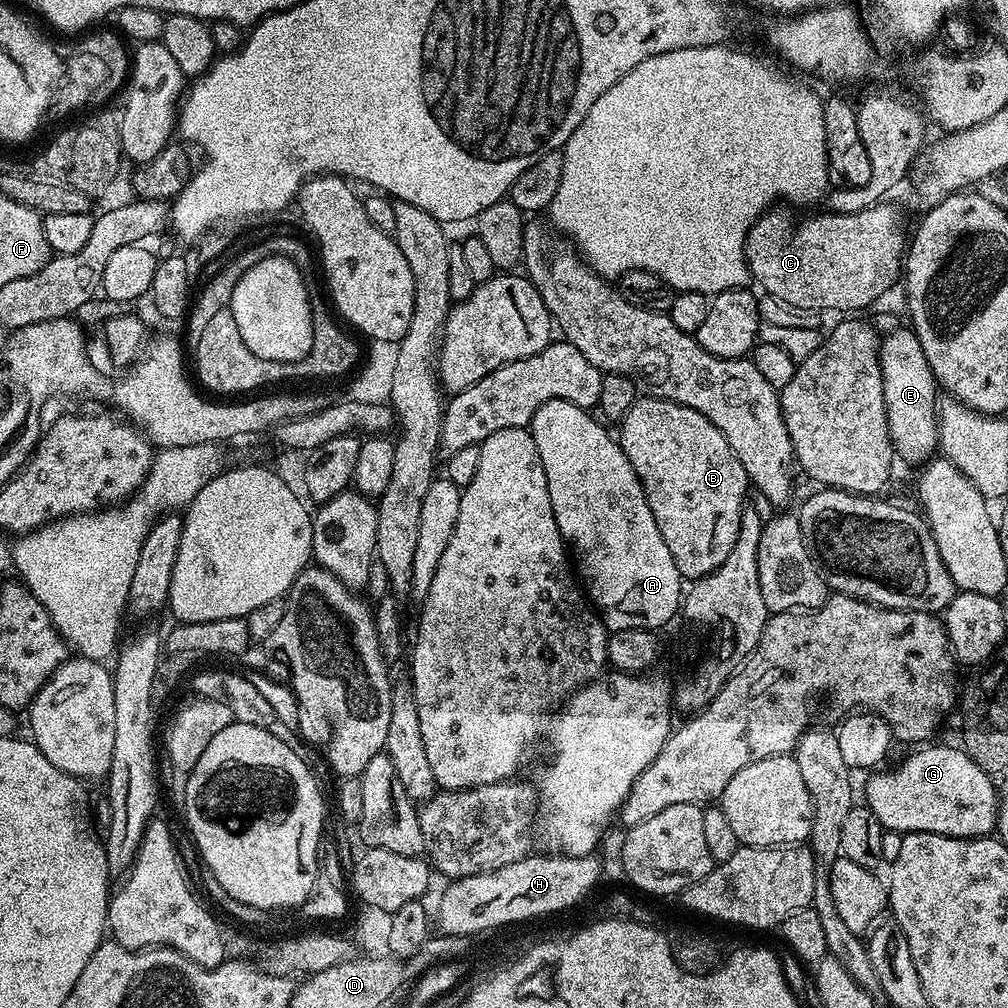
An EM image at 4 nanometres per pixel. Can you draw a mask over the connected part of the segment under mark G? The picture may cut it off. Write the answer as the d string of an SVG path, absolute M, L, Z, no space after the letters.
M933 743L920 746L913 756L908 756L897 768L889 772L876 770L868 780L868 800L866 806L878 818L878 822L889 833L929 832L953 836L963 840L988 838L996 832L996 809L998 807L998 788L993 777L982 770L964 753L963 747L947 748L944 744Z

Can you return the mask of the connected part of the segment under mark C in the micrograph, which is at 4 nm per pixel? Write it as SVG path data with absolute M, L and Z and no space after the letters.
M881 202L879 204L874 205L873 208L867 208L866 210L862 210L858 214L846 214L845 216L839 216L838 214L834 214L833 212L829 212L827 210L821 211L821 216L799 216L797 209L792 206L773 206L768 209L767 212L762 213L760 217L757 218L757 220L754 222L754 226L750 229L748 232L748 241L744 244L744 253L746 254L746 258L748 259L748 271L750 273L751 279L753 281L756 280L758 283L761 284L763 291L767 293L767 295L776 297L783 303L788 303L792 307L802 307L802 308L814 308L819 310L827 310L826 308L868 308L871 306L872 303L875 302L876 299L879 298L879 296L884 296L888 292L888 287L891 286L892 283L895 282L896 279L901 279L902 276L902 261L905 259L906 256L906 232L904 236L904 216L902 213L899 212L898 209L895 208L894 205L888 204L889 202Z

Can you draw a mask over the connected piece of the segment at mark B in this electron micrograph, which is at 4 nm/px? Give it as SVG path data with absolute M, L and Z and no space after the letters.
M653 396L638 398L634 402L634 406L630 406L630 410L624 415L623 420L619 421L618 428L620 428L620 432L618 431L620 448L626 454L630 466L634 466L634 474L638 474L640 484L646 494L646 502L650 502L650 510L654 514L654 522L658 522L658 530L662 534L662 542L666 542L666 547L670 550L670 558L674 558L674 566L678 566L681 577L685 581L691 582L701 580L706 574L718 570L718 566L722 566L722 562L726 562L726 557L730 554L730 550L734 550L734 542L738 542L740 519L746 507L744 495L748 491L750 492L746 470L742 470L742 462L738 462L738 458L730 450L726 438L722 438L719 430L706 417L698 414L698 410L690 410L686 406L675 404L669 400L656 400Z

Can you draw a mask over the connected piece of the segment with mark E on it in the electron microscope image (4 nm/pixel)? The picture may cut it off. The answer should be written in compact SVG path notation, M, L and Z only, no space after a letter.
M908 326L889 331L881 339L879 354L888 432L892 436L895 455L904 460L927 461L937 451L940 440L936 396L938 385L926 362L926 354L922 354L916 333Z

